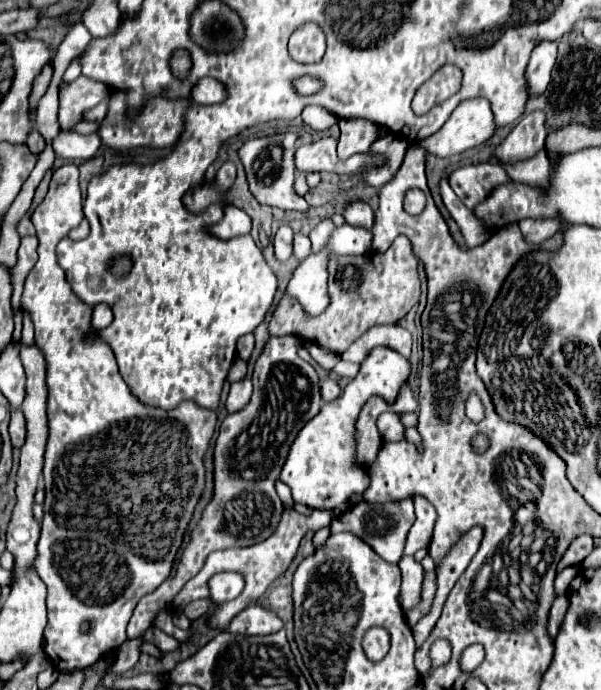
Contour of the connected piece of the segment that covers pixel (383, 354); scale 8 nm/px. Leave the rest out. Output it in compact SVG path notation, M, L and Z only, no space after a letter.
M373 348L367 354L367 358L361 362L359 374L343 388L339 400L331 404L323 404L321 412L301 428L295 442L291 444L287 462L279 476L279 480L283 480L291 488L295 503L309 508L333 510L335 506L349 500L353 494L361 494L367 488L369 484L367 472L363 468L361 470L353 468L355 418L369 396L383 396L389 402L395 400L399 386L407 380L407 376L409 376L407 358L399 356L389 348Z

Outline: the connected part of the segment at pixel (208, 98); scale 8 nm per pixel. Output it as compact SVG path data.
M211 78L199 80L193 86L191 94L193 94L193 100L199 104L215 104L215 102L221 102L225 98L223 84L219 84L217 80L211 80Z

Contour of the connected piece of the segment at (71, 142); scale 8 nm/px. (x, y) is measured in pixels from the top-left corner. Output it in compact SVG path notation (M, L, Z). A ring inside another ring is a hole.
M61 130L57 134L57 138L53 140L55 154L59 154L63 158L73 158L73 160L93 158L100 146L101 140L97 133L83 135Z

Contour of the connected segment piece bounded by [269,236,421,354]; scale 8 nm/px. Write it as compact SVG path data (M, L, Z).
M397 236L385 254L375 252L363 256L331 256L329 308L321 316L309 316L293 296L283 294L269 322L269 332L295 334L303 340L319 344L325 350L343 354L363 332L367 332L367 328L377 324L395 324L419 302L421 282L417 266L419 260L405 236Z

